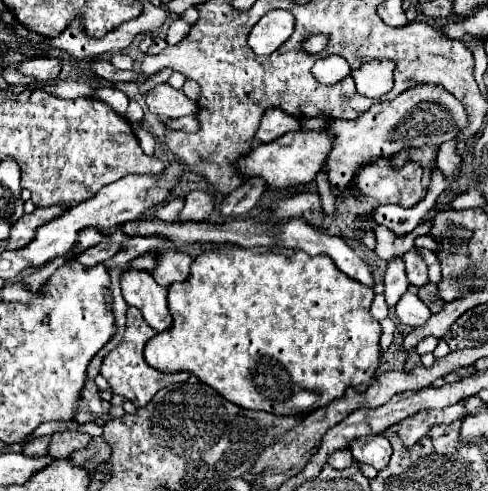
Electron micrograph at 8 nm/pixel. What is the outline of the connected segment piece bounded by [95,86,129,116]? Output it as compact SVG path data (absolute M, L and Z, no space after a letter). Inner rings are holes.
M103 86L103 88L97 88L95 96L97 96L99 100L109 102L109 106L113 106L115 112L121 112L121 116L125 116L125 110L127 110L127 106L129 106L129 98L127 98L125 92L121 92L121 90L117 90L117 88L105 88L105 86Z

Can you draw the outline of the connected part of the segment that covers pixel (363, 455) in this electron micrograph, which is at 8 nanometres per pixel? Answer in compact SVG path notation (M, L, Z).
M365 436L361 440L355 440L349 450L353 452L353 458L365 464L371 464L373 468L381 470L389 462L391 456L391 444L385 436Z

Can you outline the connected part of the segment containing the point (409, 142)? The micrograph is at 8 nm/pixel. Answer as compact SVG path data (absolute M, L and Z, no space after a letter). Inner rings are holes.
M427 84L409 88L391 102L377 102L367 112L357 116L355 120L331 120L325 128L333 134L333 148L323 164L323 170L327 174L327 182L329 182L331 190L343 190L343 188L347 188L347 184L353 180L353 176L365 164L371 164L379 158L393 156L395 152L399 152L403 148L411 148L411 146L425 146L425 144L439 146L447 140L453 140L457 136L457 132L461 128L465 128L465 124L467 124L467 114L465 114L463 104L453 94L445 92L441 86L427 86Z

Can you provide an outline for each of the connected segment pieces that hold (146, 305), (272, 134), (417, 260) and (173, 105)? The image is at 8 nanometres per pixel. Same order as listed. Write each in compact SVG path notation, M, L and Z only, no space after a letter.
M129 268L121 272L123 298L129 306L141 310L143 318L157 332L171 328L171 312L167 308L167 288L159 286L147 270Z
M269 108L261 118L261 124L259 124L255 138L259 142L269 142L269 140L275 140L277 136L283 136L287 132L295 132L299 128L301 126L299 126L297 118L281 112L279 108Z
M415 248L403 256L403 262L405 262L405 272L407 272L409 284L415 284L415 286L427 284L427 266L425 266L423 258L415 252Z
M167 82L151 88L145 100L149 112L157 114L159 118L183 118L197 112L197 102L193 102L183 94L183 90L175 90Z

